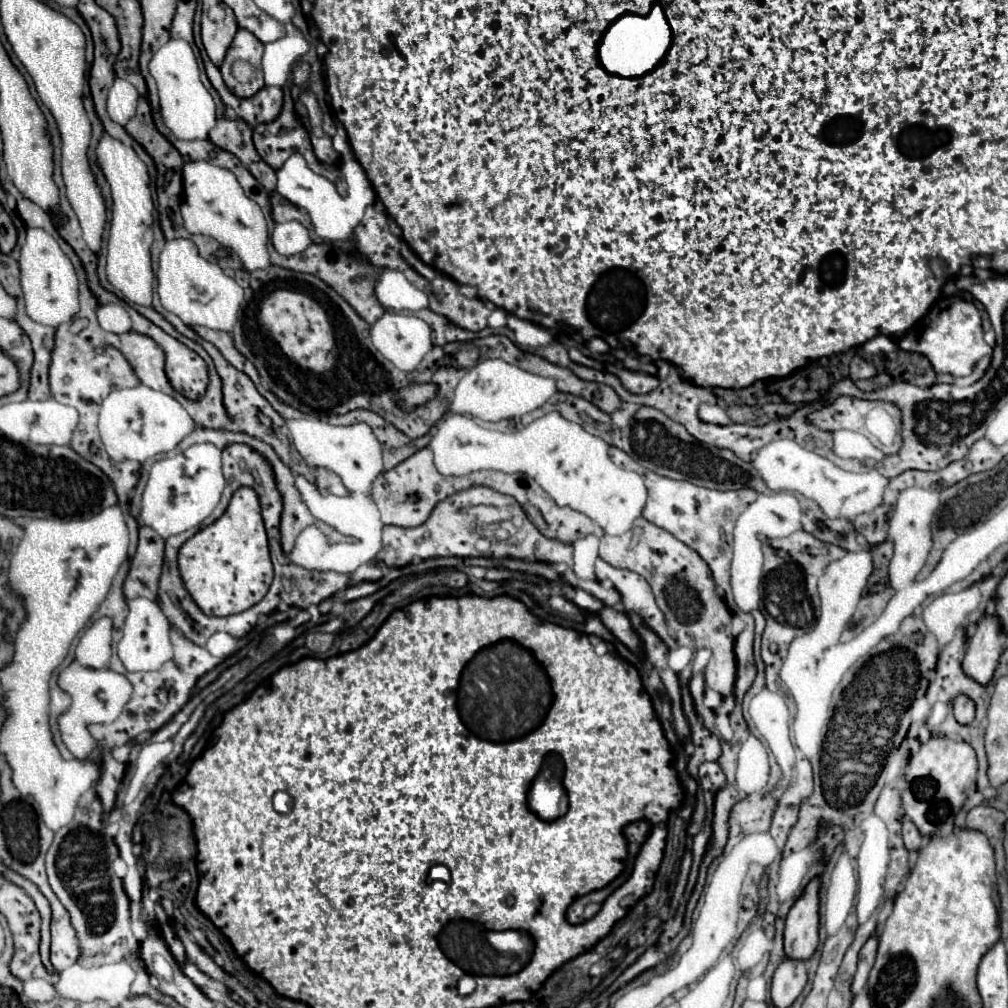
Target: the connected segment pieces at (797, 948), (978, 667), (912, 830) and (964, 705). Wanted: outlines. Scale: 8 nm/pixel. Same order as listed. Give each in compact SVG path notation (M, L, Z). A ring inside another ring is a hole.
M811 880L805 894L793 904L785 920L785 956L809 960L819 944L819 880Z
M985 616L977 624L977 632L973 634L967 654L963 658L963 672L981 686L987 686L995 674L999 664L999 656L1005 646L1005 634L997 616Z
M903 820L903 842L905 842L905 848L915 854L919 848L921 848L921 842L923 842L923 836L917 832L915 824L911 820Z
M959 696L953 702L953 716L959 724L971 724L975 718L975 708L971 700L965 700L965 696Z

